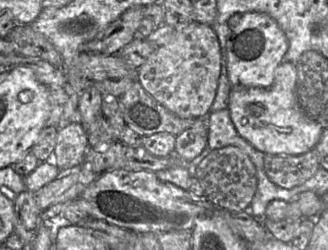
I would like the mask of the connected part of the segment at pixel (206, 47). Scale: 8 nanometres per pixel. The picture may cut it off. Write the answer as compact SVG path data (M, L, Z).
M197 21L176 25L169 43L159 46L137 69L137 80L158 103L181 118L210 112L221 73L220 44L213 27Z

